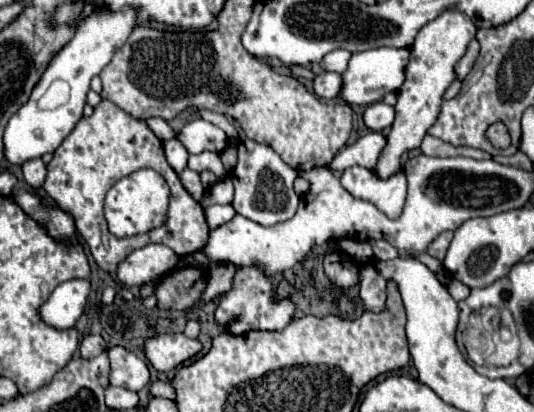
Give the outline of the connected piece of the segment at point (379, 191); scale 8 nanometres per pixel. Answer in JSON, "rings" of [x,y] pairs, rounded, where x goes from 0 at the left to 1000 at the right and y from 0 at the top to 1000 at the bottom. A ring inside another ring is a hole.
{"rings":[[[661,403],[639,422],[639,451],[657,476],[699,490],[732,534],[755,515],[762,478],[762,439],[755,415],[725,437],[713,437],[695,413]]]}

